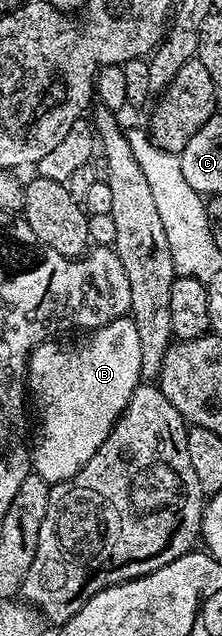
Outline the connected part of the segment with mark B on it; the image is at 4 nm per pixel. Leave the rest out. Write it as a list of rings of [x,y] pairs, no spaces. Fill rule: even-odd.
[[[128,316],[107,322],[92,334],[81,334],[78,340],[50,338],[38,344],[29,355],[29,375],[27,392],[31,404],[41,415],[41,429],[37,441],[31,444],[31,468],[48,484],[58,484],[60,480],[71,478],[103,446],[113,423],[121,417],[131,394],[142,383],[141,359],[139,358],[139,330]]]

